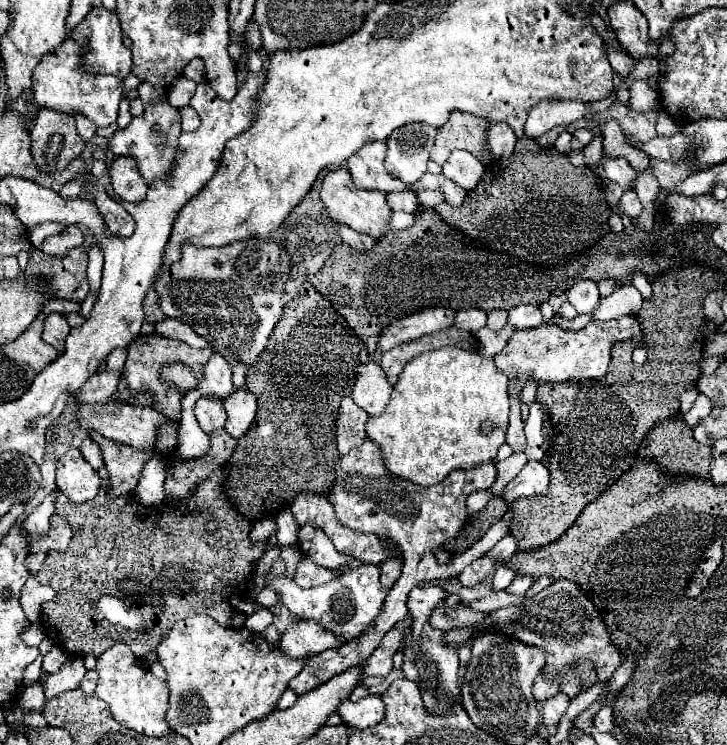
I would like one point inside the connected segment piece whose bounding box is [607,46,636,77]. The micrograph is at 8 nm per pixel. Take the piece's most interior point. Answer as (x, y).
(623, 64)

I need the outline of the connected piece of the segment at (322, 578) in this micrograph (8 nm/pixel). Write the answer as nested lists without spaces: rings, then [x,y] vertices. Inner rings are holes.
[[[303,557],[297,565],[294,581],[301,588],[309,589],[323,585],[323,583],[329,583],[329,581],[337,579],[339,575],[341,575],[339,571],[333,571],[333,569],[329,571],[329,569],[313,563],[309,557]]]

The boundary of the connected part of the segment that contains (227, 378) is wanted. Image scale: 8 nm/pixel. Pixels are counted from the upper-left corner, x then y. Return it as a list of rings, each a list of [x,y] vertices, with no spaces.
[[[215,353],[209,363],[205,365],[205,381],[201,383],[201,389],[197,391],[201,397],[203,395],[219,395],[219,397],[227,397],[235,391],[233,385],[233,371],[231,365],[219,355]]]

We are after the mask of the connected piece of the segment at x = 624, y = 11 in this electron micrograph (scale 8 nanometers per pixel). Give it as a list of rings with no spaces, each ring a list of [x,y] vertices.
[[[615,1],[611,7],[607,7],[607,15],[617,31],[619,43],[631,53],[631,57],[659,57],[657,45],[651,43],[647,33],[647,19],[631,1]]]

